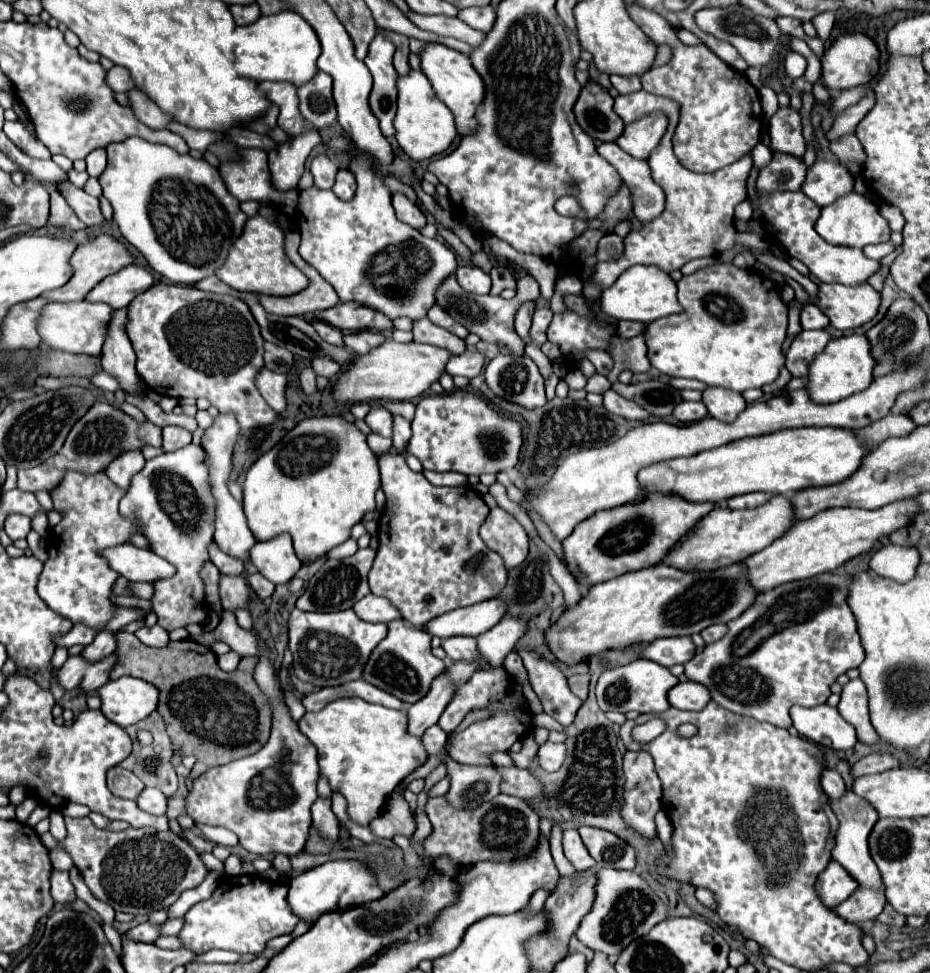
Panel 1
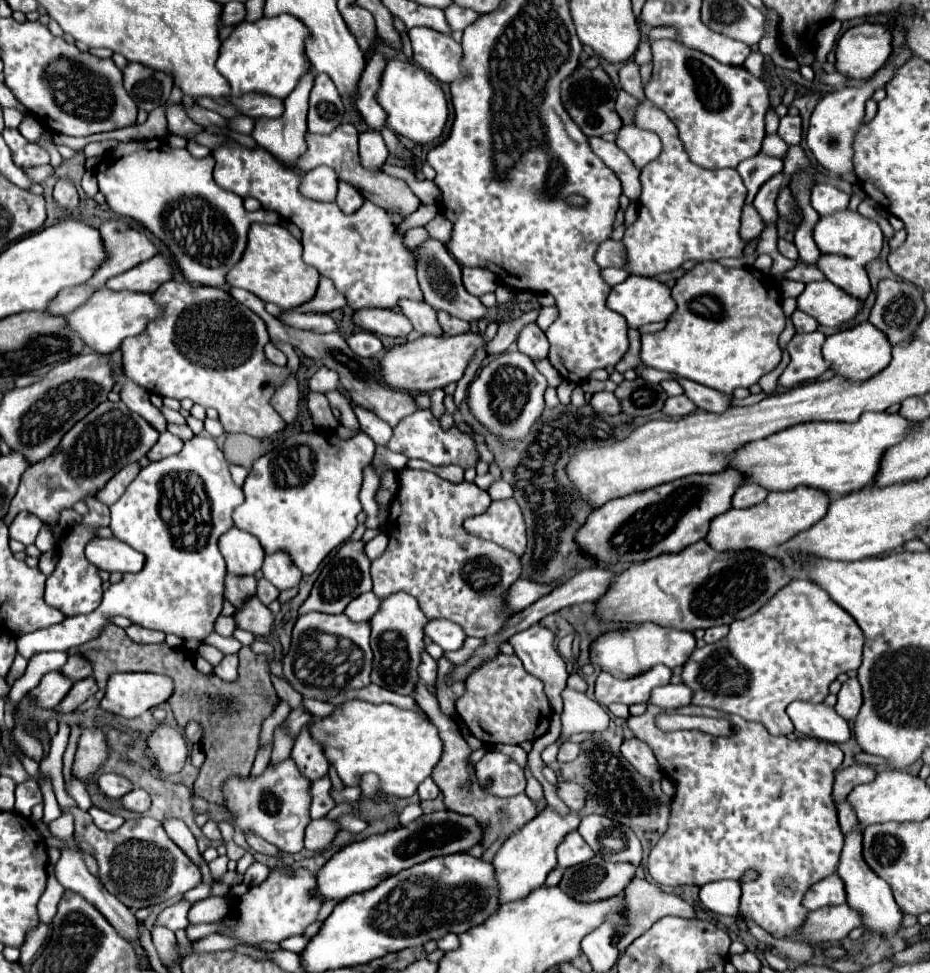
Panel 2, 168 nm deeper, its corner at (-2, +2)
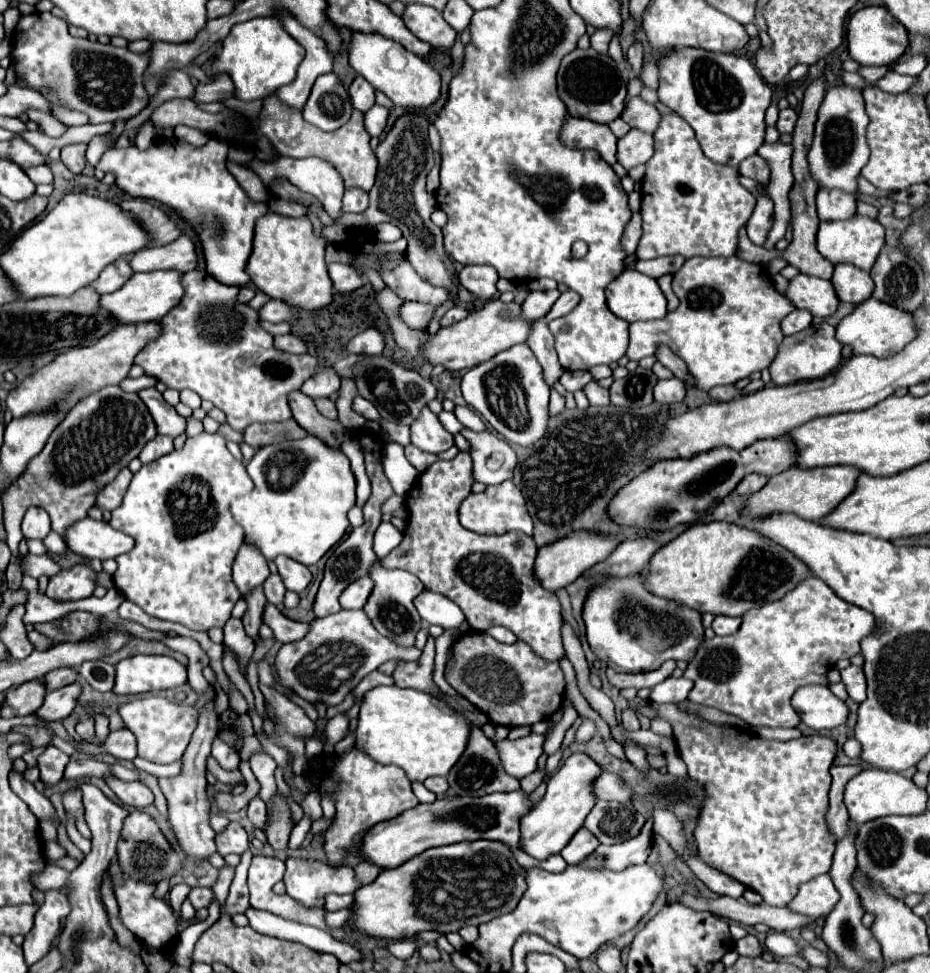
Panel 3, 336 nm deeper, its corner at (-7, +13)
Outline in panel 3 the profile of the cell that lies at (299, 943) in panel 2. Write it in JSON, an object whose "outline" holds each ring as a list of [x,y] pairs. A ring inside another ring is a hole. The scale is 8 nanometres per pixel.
{"outline":[[[350,905],[346,909],[340,909],[340,911],[334,911],[334,913],[328,913],[326,915],[326,923],[330,927],[342,927],[342,925],[346,925],[350,921],[350,917],[352,917],[352,909],[354,909],[354,905]]]}

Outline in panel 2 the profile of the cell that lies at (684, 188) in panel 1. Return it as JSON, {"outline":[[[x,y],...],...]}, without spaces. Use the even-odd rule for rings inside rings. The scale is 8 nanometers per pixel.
{"outline":[[[647,98],[639,102],[635,116],[633,116],[633,124],[659,134],[663,142],[663,150],[659,158],[655,158],[651,164],[647,164],[641,170],[643,192],[639,200],[639,216],[637,216],[637,222],[625,230],[625,236],[623,236],[623,244],[627,250],[627,264],[625,264],[627,272],[643,274],[643,276],[659,276],[659,274],[677,270],[687,260],[721,260],[729,256],[741,256],[743,248],[749,242],[739,236],[739,216],[741,216],[741,208],[747,196],[747,188],[739,172],[735,168],[705,170],[701,166],[695,166],[687,158],[681,146],[675,124],[667,118],[667,114],[661,108],[657,108]]]}

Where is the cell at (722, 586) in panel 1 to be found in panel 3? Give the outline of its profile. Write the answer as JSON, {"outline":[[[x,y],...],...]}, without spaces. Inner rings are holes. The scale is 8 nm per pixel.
{"outline":[[[712,521],[712,523],[694,523],[690,529],[686,529],[682,535],[660,547],[660,553],[652,557],[648,565],[648,577],[646,585],[656,593],[658,597],[668,597],[676,603],[688,605],[700,613],[712,613],[712,615],[730,615],[730,617],[742,617],[746,611],[778,601],[788,591],[792,591],[798,583],[808,579],[812,573],[804,561],[794,557],[788,549],[782,545],[776,545],[772,539],[746,529],[736,523],[726,521]]]}

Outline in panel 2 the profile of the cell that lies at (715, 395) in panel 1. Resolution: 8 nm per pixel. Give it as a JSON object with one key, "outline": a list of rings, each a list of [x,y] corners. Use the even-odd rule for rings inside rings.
{"outline":[[[677,378],[677,382],[683,386],[685,396],[689,400],[693,400],[701,410],[721,414],[731,406],[731,396],[727,396],[723,392],[715,392],[713,388],[707,388],[703,384],[695,384],[687,378]]]}

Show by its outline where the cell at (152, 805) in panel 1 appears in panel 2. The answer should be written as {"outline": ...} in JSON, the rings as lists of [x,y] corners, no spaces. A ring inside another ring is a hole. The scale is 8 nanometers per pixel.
{"outline":[[[133,788],[127,796],[121,798],[121,802],[123,802],[123,808],[139,812],[139,814],[143,814],[143,812],[147,812],[151,808],[151,796],[143,788]]]}

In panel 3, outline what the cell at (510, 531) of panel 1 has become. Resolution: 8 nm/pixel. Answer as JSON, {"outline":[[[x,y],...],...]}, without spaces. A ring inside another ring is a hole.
{"outline":[[[504,481],[502,485],[486,487],[486,491],[470,495],[460,505],[460,523],[476,533],[508,533],[508,531],[522,531],[526,535],[532,535],[532,519],[526,511],[526,499],[522,497],[522,491],[512,483]]]}

